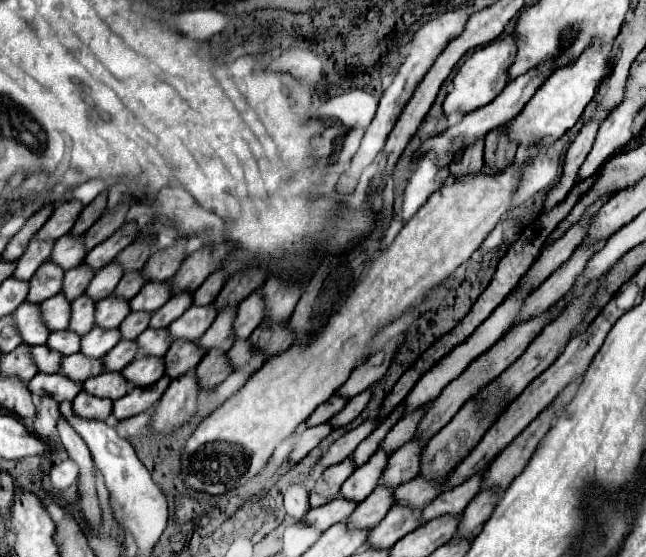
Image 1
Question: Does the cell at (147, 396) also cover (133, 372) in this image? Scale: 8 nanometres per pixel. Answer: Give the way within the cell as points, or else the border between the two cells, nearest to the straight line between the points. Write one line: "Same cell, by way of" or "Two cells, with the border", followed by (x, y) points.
Two cells, with the border (132, 387), (151, 387), (152, 385), (154, 385), (154, 383), (157, 383), (165, 374)

